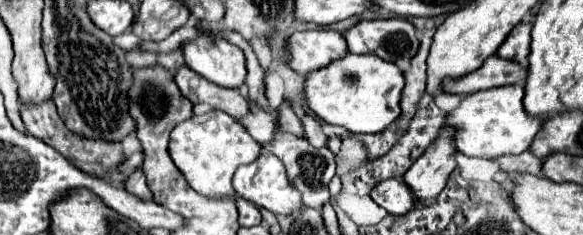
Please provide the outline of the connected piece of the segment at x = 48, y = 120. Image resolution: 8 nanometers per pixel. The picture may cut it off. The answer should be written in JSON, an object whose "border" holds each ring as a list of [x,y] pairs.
{"border":[[[46,99],[46,101],[38,103],[38,105],[22,103],[20,105],[20,115],[22,115],[22,121],[24,121],[24,125],[26,125],[30,135],[34,135],[34,137],[42,139],[46,145],[54,147],[58,153],[62,153],[80,171],[96,175],[96,165],[98,165],[98,175],[100,177],[104,177],[112,169],[112,175],[110,175],[112,183],[120,183],[120,181],[126,179],[126,175],[116,171],[116,165],[124,159],[122,157],[122,145],[120,143],[106,143],[106,141],[100,141],[100,139],[86,139],[84,135],[68,131],[68,127],[62,123],[62,119],[56,113],[56,107],[54,107],[54,103],[50,99]]]}

